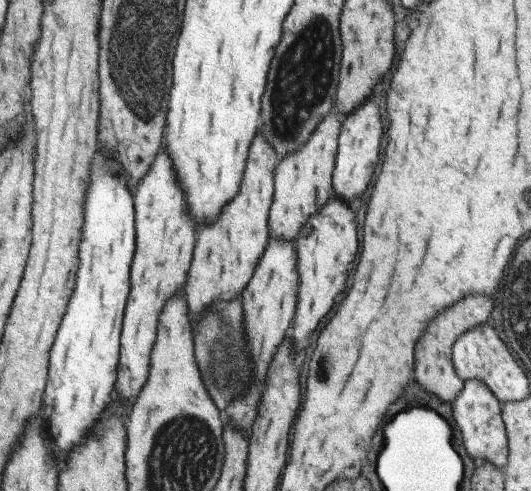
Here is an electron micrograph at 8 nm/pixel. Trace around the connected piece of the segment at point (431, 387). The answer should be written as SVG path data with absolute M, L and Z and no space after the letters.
M466 296L464 300L454 304L454 308L448 308L446 312L442 312L438 320L432 320L426 328L426 334L414 346L416 348L414 350L414 364L416 364L414 378L428 394L438 396L440 402L452 402L463 387L463 382L456 376L451 361L451 348L454 341L471 328L486 324L490 312L492 312L492 304L488 298Z

